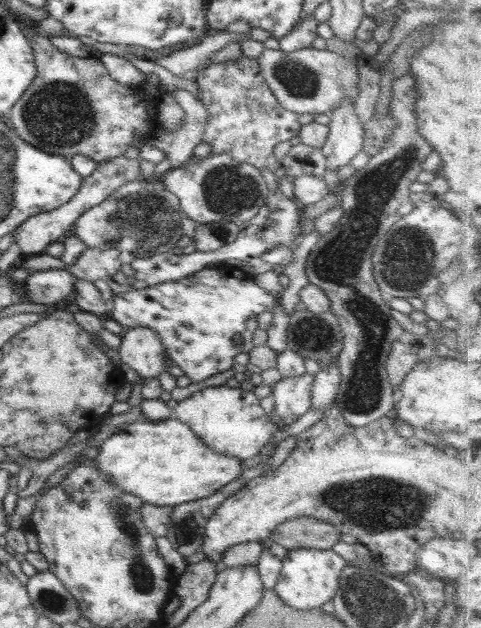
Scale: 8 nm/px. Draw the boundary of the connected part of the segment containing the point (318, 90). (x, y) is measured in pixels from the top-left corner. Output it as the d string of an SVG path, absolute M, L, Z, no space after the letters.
M307 47L291 52L283 52L281 49L267 49L257 59L261 69L261 75L272 90L279 104L291 112L301 114L329 114L336 106L339 106L345 99L357 98L359 94L359 69L355 58L347 57L344 54L337 54L327 49L315 49Z

